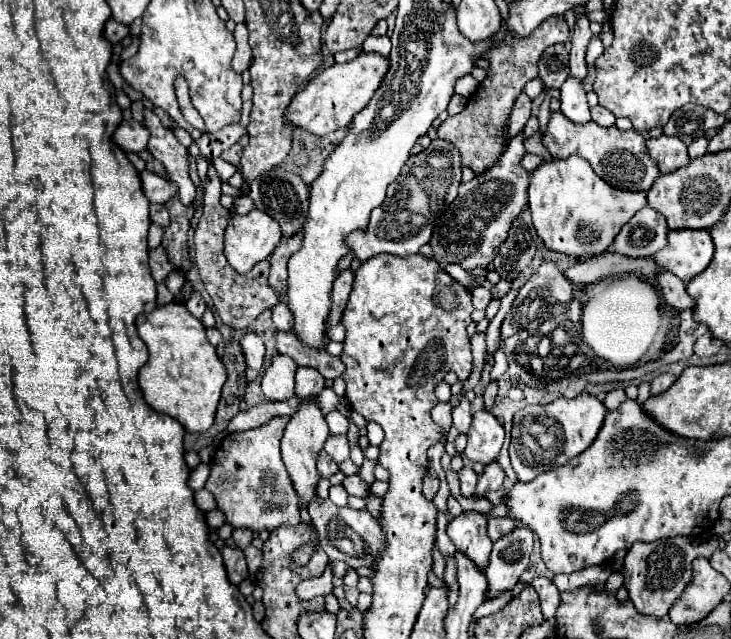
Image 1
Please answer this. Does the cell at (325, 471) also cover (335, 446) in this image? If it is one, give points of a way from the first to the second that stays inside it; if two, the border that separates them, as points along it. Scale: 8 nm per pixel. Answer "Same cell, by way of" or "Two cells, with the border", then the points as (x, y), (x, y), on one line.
Two cells, with the border (324, 449), (325, 452), (327, 452), (327, 454), (330, 456), (330, 459), (333, 459), (334, 463), (337, 463), (338, 465)

